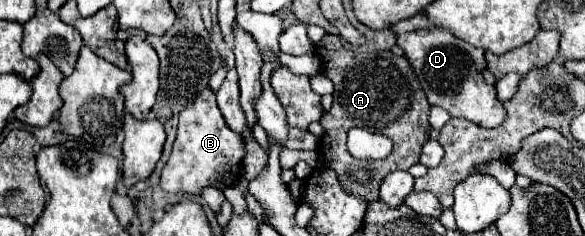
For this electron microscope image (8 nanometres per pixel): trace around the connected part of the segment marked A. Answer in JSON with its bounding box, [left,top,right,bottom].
[315,34,431,202]

